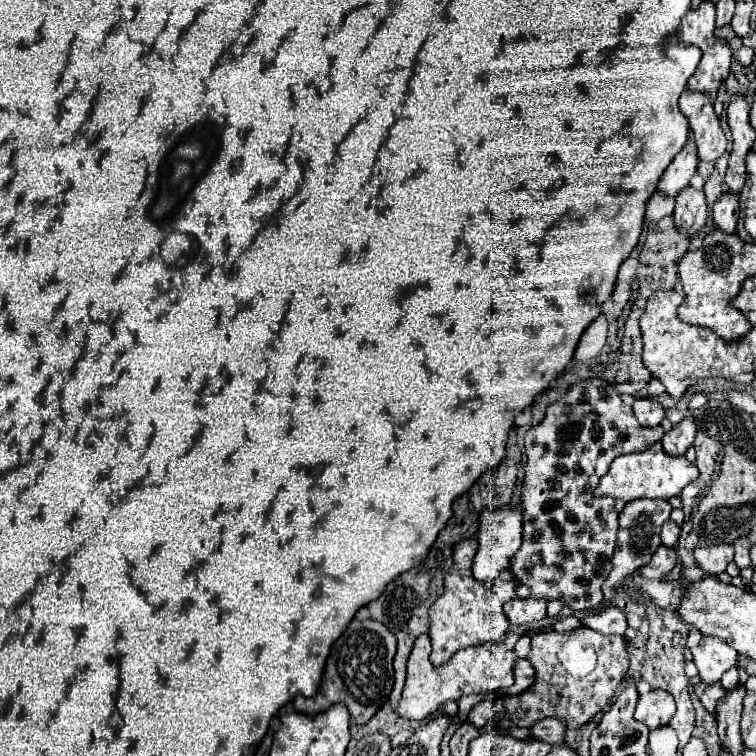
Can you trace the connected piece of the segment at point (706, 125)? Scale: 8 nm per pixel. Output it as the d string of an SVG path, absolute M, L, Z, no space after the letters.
M686 89L680 97L680 109L694 131L698 159L716 161L726 149L726 135L720 127L718 115L714 113L710 97L702 97L702 93Z

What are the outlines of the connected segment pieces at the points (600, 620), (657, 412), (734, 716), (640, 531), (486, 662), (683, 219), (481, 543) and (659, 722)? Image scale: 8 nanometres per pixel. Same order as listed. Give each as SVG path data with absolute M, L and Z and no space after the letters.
M602 607L600 611L594 611L590 615L584 615L582 619L584 627L590 627L598 633L614 633L614 635L624 635L628 629L626 615L618 607Z
M644 397L644 399L634 399L632 409L634 409L634 415L636 415L638 423L644 425L644 427L660 425L660 421L662 421L662 417L664 417L662 405L660 405L660 403L654 403L654 401L648 399L648 397Z
M736 685L726 691L726 697L718 701L718 735L722 745L730 751L730 755L742 753L742 737L740 737L740 713L742 713L742 701L746 695L744 685Z
M638 499L638 501L626 503L624 511L620 513L620 529L618 529L616 549L614 549L614 557L612 557L612 571L606 579L606 583L602 585L606 603L610 603L614 599L618 585L626 577L630 577L632 573L642 569L642 565L646 565L646 561L650 561L650 557L656 553L656 549L660 545L660 531L662 531L662 525L670 519L670 511L672 511L672 507L668 501Z
M424 633L416 639L414 649L408 659L408 673L406 673L406 685L402 691L400 705L396 713L404 719L410 721L422 721L426 715L434 713L442 701L458 701L462 695L472 695L472 693L486 693L486 691L496 691L500 687L510 687L512 685L512 669L514 661L518 659L514 651L506 647L504 641L498 643L484 643L484 645L470 645L466 649L460 649L450 657L448 663L436 667L430 661L430 635Z
M686 187L682 193L676 197L676 207L674 207L674 221L680 233L684 235L694 235L698 233L704 223L706 223L706 195L702 189Z
M504 507L492 513L484 513L480 517L478 531L478 553L474 557L472 573L478 581L492 581L500 575L500 571L510 567L510 559L520 549L522 543L522 507Z
M656 689L640 695L634 717L642 721L648 729L656 729L666 725L672 719L674 711L676 711L676 705L674 705L672 693Z

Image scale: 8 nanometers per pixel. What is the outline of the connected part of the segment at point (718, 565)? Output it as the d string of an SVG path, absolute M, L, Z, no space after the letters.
M716 545L716 547L702 547L694 551L696 563L712 573L718 575L722 571L726 571L726 565L734 559L734 547L732 545Z

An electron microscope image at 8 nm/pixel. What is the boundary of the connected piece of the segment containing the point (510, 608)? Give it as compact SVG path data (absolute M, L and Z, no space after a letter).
M516 597L514 601L508 601L504 605L504 613L514 625L524 625L524 623L534 623L546 617L546 607L548 601L538 601L536 597L520 599Z

